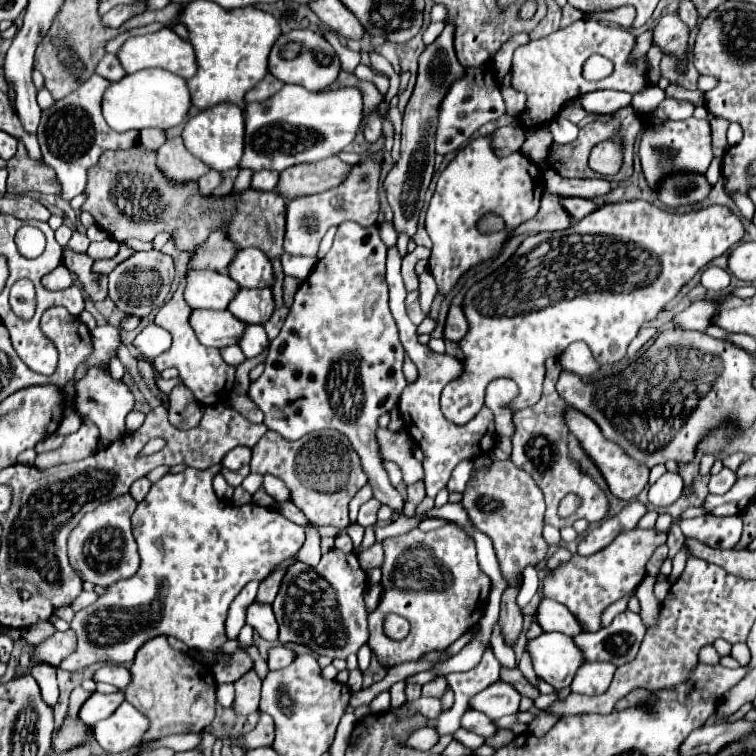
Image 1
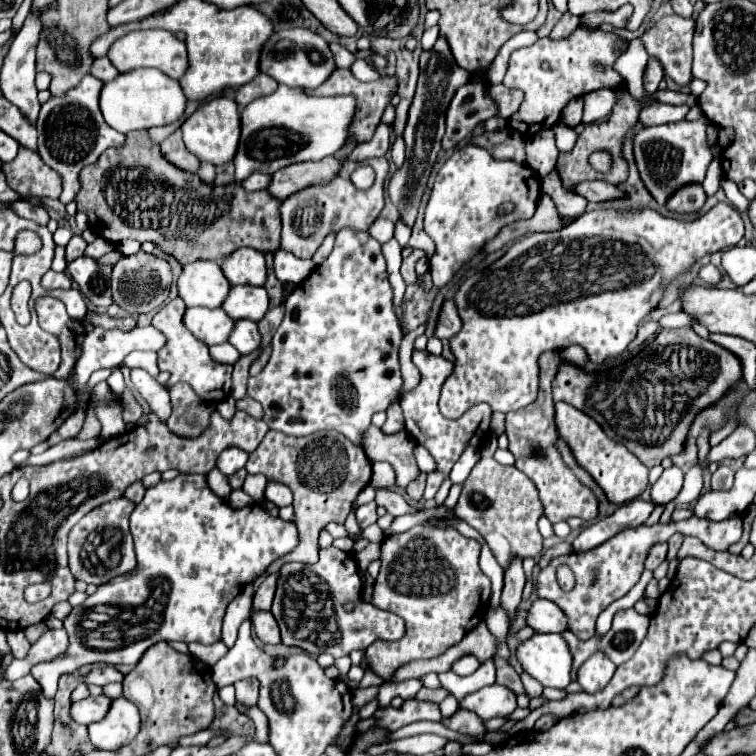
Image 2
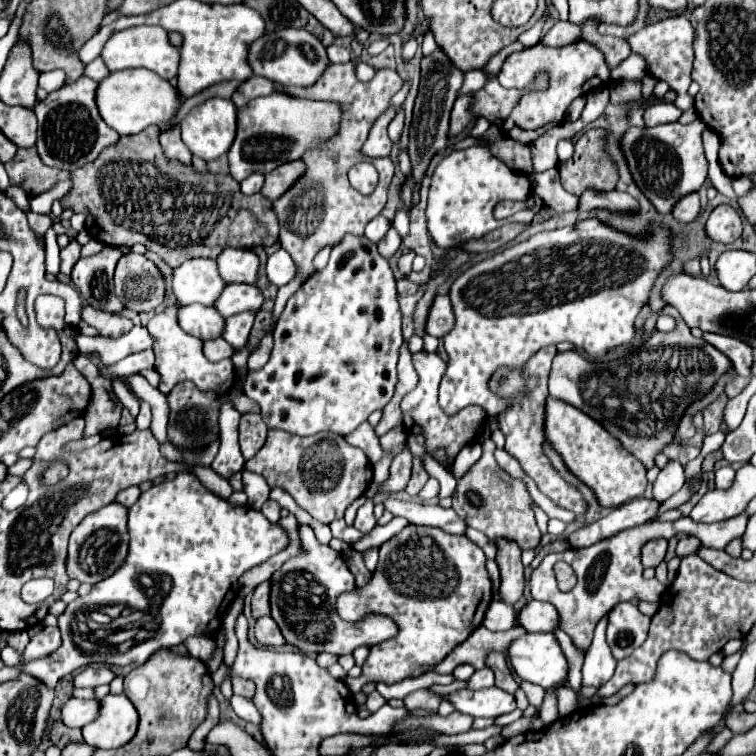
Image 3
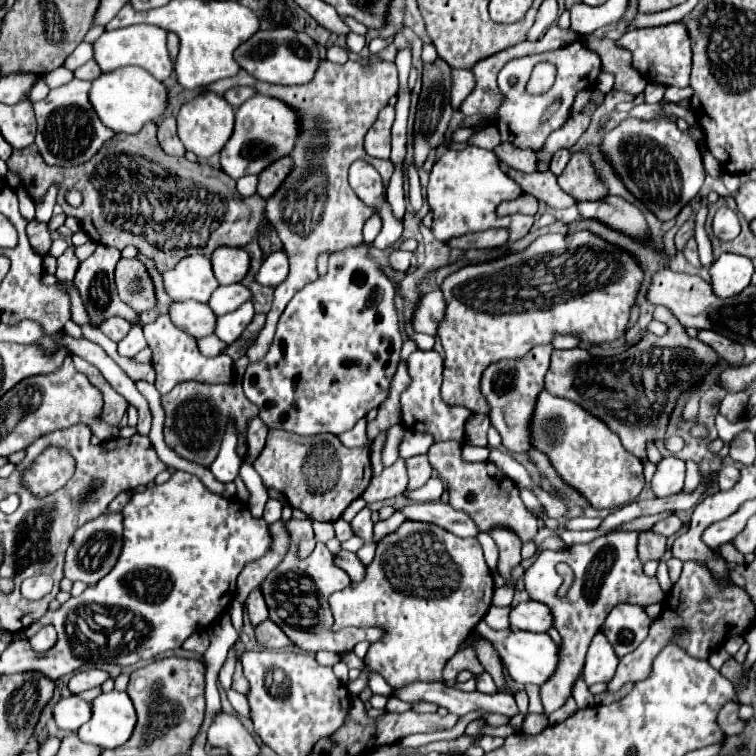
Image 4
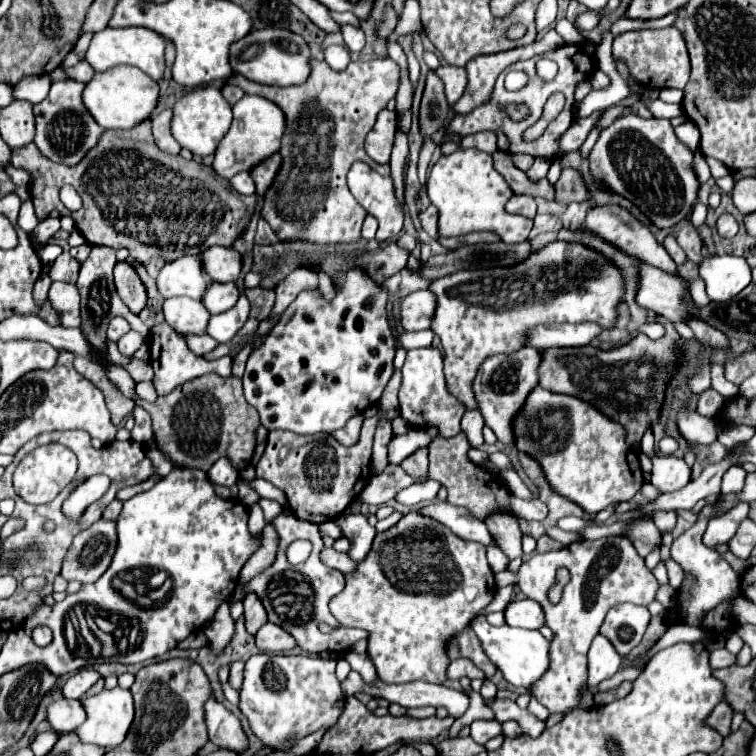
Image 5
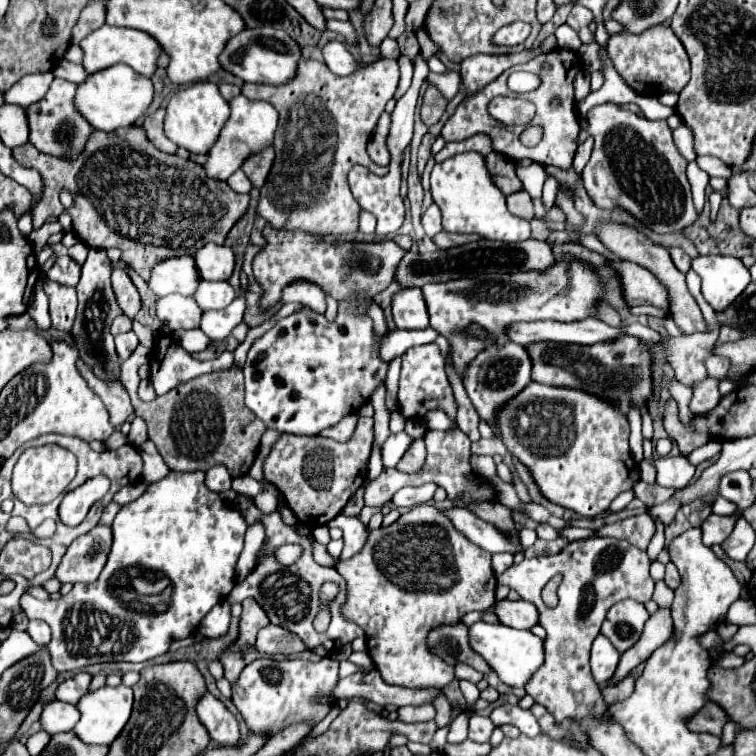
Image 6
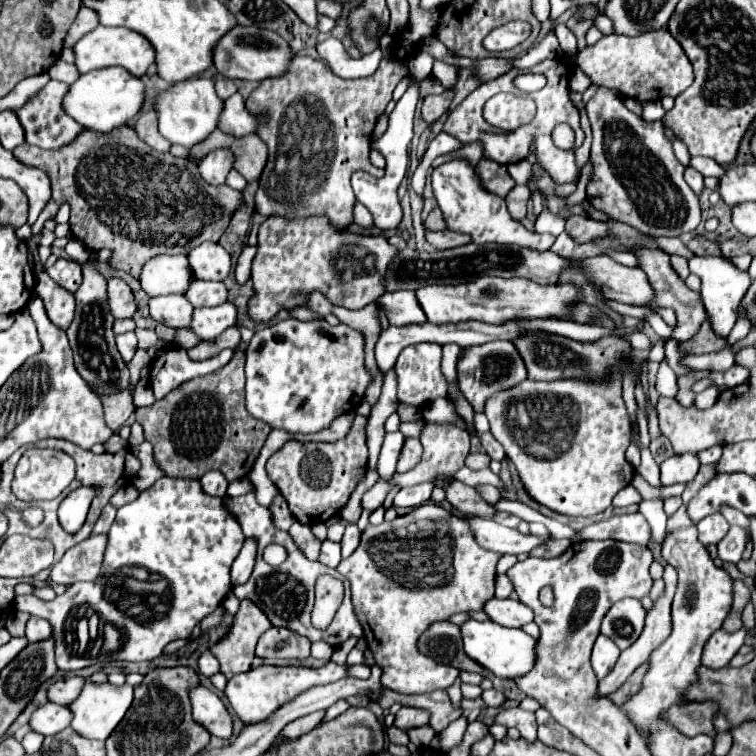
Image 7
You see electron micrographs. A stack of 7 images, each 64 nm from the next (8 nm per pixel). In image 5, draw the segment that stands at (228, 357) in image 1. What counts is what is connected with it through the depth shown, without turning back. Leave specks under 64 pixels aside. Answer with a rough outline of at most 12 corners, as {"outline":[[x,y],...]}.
{"outline":[[184,334],[188,348],[206,354],[216,348],[208,334]]}

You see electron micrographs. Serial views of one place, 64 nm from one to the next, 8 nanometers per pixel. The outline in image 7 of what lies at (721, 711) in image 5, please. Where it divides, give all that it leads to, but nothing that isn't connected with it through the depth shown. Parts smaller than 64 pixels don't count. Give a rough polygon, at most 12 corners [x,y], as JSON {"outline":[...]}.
{"outline":[[712,700],[676,704],[664,718],[684,736],[716,736]]}

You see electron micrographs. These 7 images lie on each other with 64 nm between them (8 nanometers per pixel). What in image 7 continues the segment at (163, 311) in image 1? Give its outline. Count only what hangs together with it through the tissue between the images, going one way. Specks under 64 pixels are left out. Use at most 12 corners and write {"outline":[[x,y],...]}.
{"outline":[[182,348],[152,362],[150,388],[160,400],[180,384],[220,370],[234,350],[194,362]]}

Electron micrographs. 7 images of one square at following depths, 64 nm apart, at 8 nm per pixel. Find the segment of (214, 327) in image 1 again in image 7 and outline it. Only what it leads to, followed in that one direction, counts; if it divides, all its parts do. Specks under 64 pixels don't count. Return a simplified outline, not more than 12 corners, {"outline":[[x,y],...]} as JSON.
{"outline":[[182,294],[154,296],[150,316],[172,328],[186,328],[194,306]]}

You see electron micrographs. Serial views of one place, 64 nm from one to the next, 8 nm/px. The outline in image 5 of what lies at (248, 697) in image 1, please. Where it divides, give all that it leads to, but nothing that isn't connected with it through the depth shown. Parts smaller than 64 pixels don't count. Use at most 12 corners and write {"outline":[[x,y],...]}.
{"outline":[[230,662],[228,682],[236,690],[242,686],[244,662]]}

